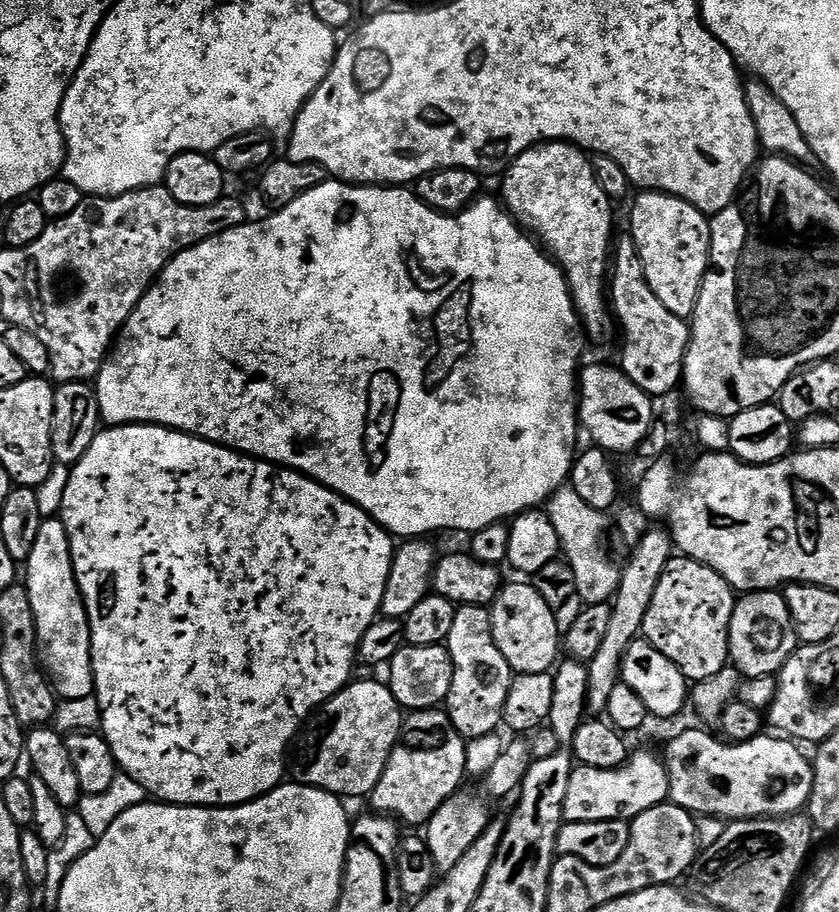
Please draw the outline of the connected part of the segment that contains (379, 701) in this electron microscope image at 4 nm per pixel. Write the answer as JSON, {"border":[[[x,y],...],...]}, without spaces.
{"border":[[[358,680],[349,683],[348,687],[327,700],[323,708],[305,723],[302,735],[295,741],[294,755],[290,760],[290,776],[295,783],[321,788],[341,798],[367,797],[374,790],[374,786],[378,786],[378,778],[382,778],[382,770],[386,770],[386,762],[400,738],[402,709],[387,683]]]}

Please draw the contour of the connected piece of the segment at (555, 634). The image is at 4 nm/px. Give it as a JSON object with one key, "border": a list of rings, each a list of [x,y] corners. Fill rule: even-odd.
{"border":[[[505,583],[492,601],[490,611],[494,642],[498,650],[502,650],[502,658],[510,662],[513,673],[521,676],[542,674],[557,663],[556,655],[562,652],[562,624],[560,628],[556,621],[557,613],[546,602],[546,598],[532,588],[531,583]]]}

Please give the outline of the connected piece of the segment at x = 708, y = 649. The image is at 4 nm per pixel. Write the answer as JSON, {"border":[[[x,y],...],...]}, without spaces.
{"border":[[[683,554],[673,555],[672,561],[666,566],[662,578],[658,582],[658,590],[654,590],[654,598],[650,598],[650,610],[646,610],[646,622],[644,623],[643,639],[653,644],[689,682],[714,678],[718,670],[729,667],[728,635],[730,634],[730,622],[736,609],[737,597],[732,587],[718,575],[713,568],[706,566],[697,560],[691,560]]]}

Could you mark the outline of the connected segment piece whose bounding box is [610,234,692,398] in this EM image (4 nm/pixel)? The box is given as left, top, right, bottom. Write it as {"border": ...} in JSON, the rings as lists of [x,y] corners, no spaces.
{"border":[[[624,234],[614,246],[614,259],[610,264],[610,307],[618,321],[618,328],[624,331],[624,353],[618,361],[619,367],[627,374],[646,395],[659,398],[667,392],[681,387],[684,378],[684,359],[688,343],[692,341],[692,330],[689,321],[678,314],[670,314],[662,301],[654,298],[654,290],[646,282],[646,270],[642,270],[642,258],[636,249],[631,235]]]}

